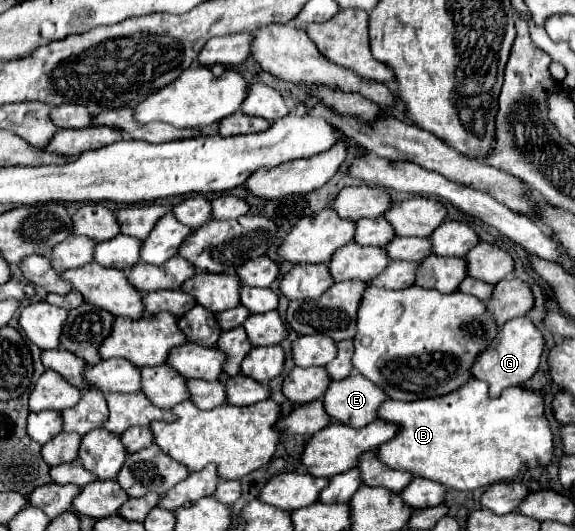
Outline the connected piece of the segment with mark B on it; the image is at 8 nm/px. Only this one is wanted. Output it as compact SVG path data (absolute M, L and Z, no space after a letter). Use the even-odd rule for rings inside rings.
M469 380L465 386L437 398L425 398L415 402L385 400L377 410L377 418L399 426L397 436L379 446L377 458L393 470L439 482L449 490L467 492L485 488L495 482L511 480L529 468L549 464L553 458L553 434L551 424L545 418L543 398L539 396L539 392L529 392L521 386L503 390L499 398L489 398L485 382Z

